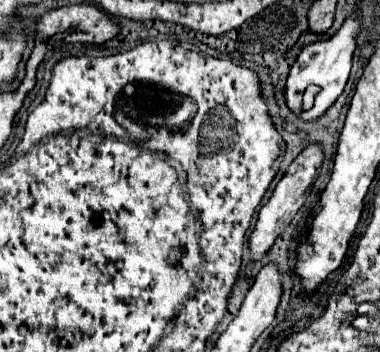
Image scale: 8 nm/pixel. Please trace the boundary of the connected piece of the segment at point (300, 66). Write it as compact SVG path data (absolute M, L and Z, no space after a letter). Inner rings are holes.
M349 16L345 20L345 24L341 26L341 30L331 38L331 40L321 40L321 42L315 42L315 44L309 44L303 48L303 52L299 54L297 62L291 66L291 72L287 76L287 84L285 84L285 102L289 108L297 110L301 106L301 98L303 98L303 92L309 88L309 86L319 86L319 92L315 94L315 102L313 102L313 108L309 112L303 112L299 114L301 120L305 122L313 122L317 120L319 116L323 116L329 106L341 96L343 88L345 88L345 82L349 78L349 70L351 70L351 56L353 56L353 50L355 50L355 38L357 38L357 30L359 30L359 20L357 16Z

